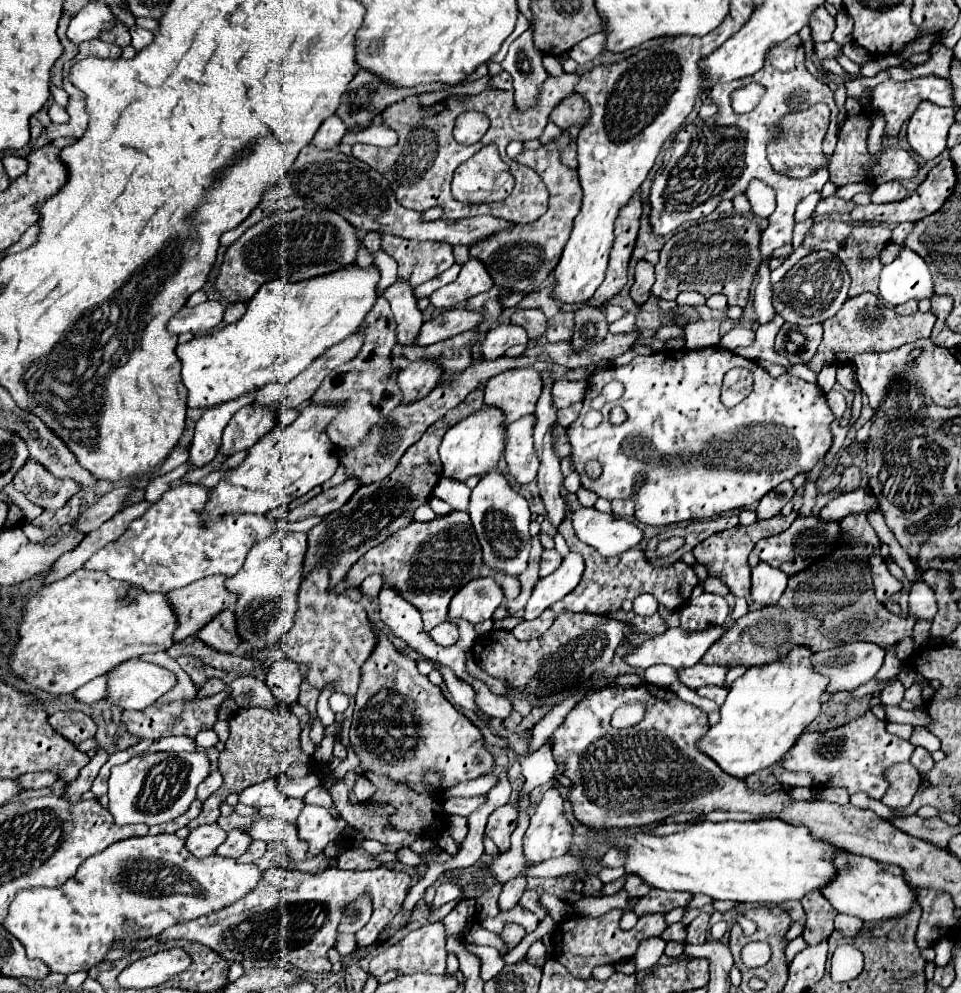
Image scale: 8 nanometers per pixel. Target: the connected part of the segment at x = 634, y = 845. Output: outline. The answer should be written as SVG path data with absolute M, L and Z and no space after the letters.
M779 818L753 822L703 822L665 838L657 838L645 832L629 832L627 836L619 836L617 842L629 846L629 860L625 864L625 872L639 874L649 886L661 890L681 890L689 894L703 892L713 900L755 904L781 904L789 900L801 900L813 890L823 890L839 874L839 868L835 866L835 854L847 854L847 850L841 850L831 842L821 842L813 838L807 826L793 826L781 822Z

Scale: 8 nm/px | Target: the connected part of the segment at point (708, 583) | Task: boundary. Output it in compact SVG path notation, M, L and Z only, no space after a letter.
M708 576L704 582L704 591L719 594L721 596L726 596L730 593L729 588L721 579L711 576Z

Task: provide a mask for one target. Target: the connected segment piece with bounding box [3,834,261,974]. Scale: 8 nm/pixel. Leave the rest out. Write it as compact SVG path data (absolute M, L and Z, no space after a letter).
M175 834L127 838L87 858L79 866L77 874L63 886L21 890L9 906L3 926L15 938L19 938L29 958L43 960L51 972L71 974L79 970L91 970L93 966L101 964L117 942L137 942L149 936L159 936L165 928L177 922L223 910L225 906L237 902L243 894L249 894L249 890L253 890L253 886L259 882L261 870L255 864L239 864L233 858L219 858L219 854L197 858L185 848L185 840L177 838Z

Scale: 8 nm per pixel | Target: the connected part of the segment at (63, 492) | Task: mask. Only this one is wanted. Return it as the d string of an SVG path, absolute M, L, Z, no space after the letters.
M27 462L19 474L13 478L15 488L23 492L33 504L39 504L45 510L59 510L65 502L81 490L73 480L55 480L51 474L37 462Z

